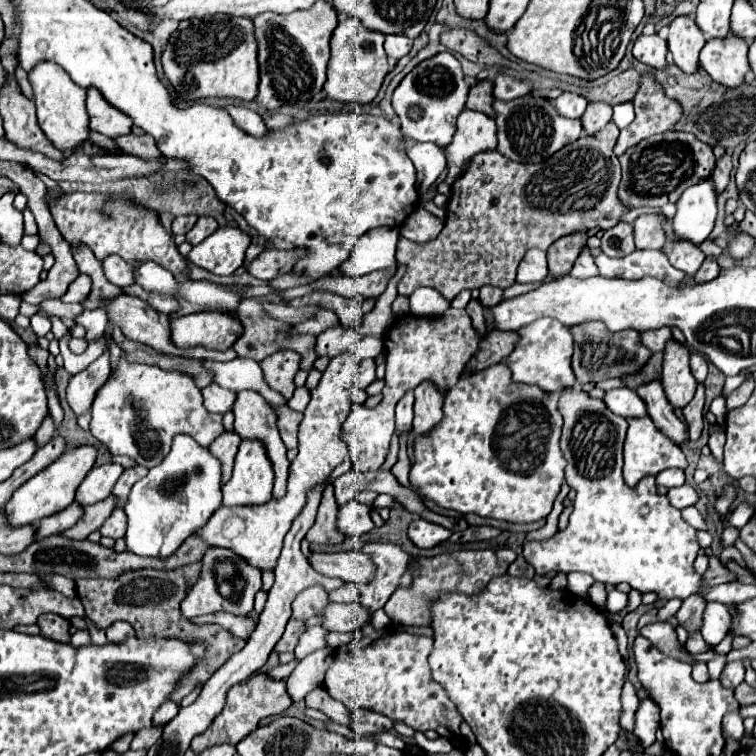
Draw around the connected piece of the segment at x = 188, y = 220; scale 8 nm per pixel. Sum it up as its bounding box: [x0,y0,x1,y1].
[172,214,198,234]

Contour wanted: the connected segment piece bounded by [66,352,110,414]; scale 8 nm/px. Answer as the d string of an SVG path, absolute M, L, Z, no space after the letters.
M104 352L96 362L88 366L88 370L72 376L68 384L68 404L74 410L74 414L84 414L90 410L96 392L104 386L110 374L110 356Z

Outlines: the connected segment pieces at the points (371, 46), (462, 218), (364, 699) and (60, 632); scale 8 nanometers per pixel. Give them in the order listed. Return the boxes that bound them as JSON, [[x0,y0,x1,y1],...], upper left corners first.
[[324,16,390,104],[396,122,628,302],[322,622,464,748],[38,614,70,642]]

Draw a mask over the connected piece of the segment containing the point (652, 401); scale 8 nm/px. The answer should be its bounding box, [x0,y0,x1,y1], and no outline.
[636,380,688,446]

